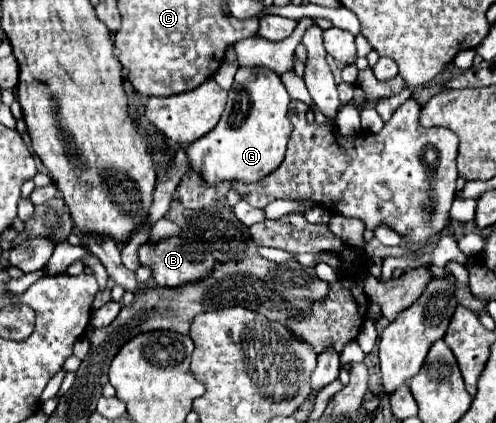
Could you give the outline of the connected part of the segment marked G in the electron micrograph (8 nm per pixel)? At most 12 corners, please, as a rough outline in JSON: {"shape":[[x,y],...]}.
{"shape":[[239,67],[215,131],[187,147],[211,185],[281,165],[293,131],[275,71]]}

